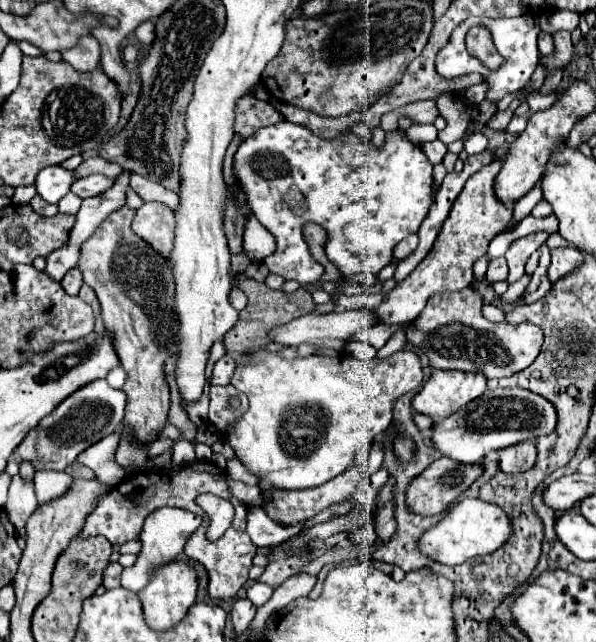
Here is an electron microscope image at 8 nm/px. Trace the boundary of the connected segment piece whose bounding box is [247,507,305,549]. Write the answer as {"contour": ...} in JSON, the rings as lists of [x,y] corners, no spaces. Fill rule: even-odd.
{"contour":[[[252,507],[247,514],[247,533],[251,537],[251,541],[263,549],[263,547],[275,547],[281,545],[283,541],[287,541],[289,537],[301,533],[305,523],[299,525],[289,525],[289,527],[281,527],[271,519],[261,507]]]}

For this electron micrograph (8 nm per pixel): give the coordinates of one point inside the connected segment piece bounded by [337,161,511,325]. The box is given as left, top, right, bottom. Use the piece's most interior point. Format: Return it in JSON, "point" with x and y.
{"point":[477,216]}

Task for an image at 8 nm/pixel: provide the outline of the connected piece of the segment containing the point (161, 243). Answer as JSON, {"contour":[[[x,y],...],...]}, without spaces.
{"contour":[[[145,203],[131,225],[137,237],[143,237],[163,259],[171,259],[173,239],[175,239],[175,217],[167,205],[161,203]]]}

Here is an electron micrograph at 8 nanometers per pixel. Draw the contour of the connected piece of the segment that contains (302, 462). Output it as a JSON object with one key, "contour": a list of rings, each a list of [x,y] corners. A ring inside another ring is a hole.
{"contour":[[[257,351],[257,353],[249,353],[249,361],[241,363],[235,367],[235,373],[231,375],[231,385],[245,393],[249,399],[249,409],[237,419],[235,425],[231,425],[225,433],[225,441],[237,451],[237,457],[243,461],[243,465],[253,471],[255,475],[259,475],[263,485],[271,485],[277,489],[309,489],[309,487],[317,487],[327,483],[329,479],[337,477],[339,473],[347,471],[349,467],[359,469],[359,449],[368,444],[369,449],[372,441],[385,433],[393,421],[393,405],[399,397],[403,397],[405,393],[409,393],[411,389],[417,389],[423,381],[423,369],[421,369],[421,359],[413,353],[413,351],[397,351],[393,355],[389,355],[387,359],[375,359],[373,367],[365,361],[359,361],[353,355],[315,355],[315,357],[307,357],[307,359],[283,359],[277,353],[271,351]]]}

